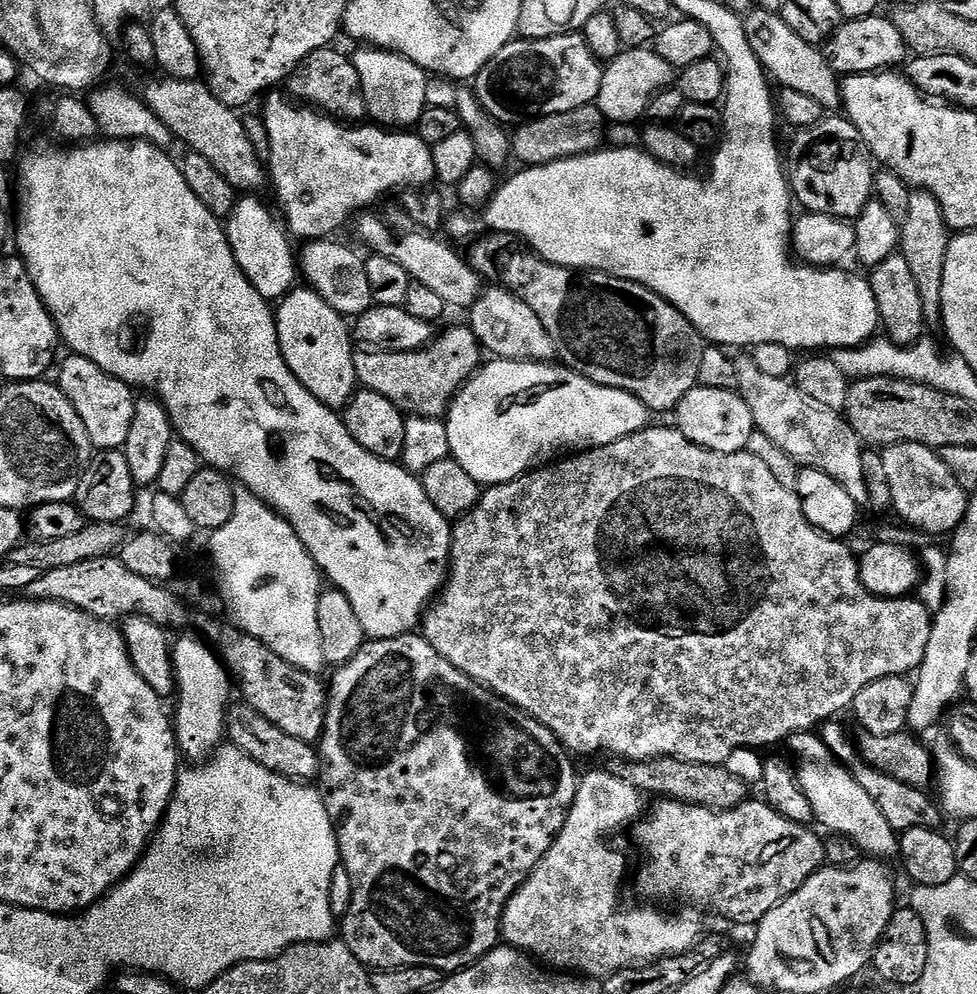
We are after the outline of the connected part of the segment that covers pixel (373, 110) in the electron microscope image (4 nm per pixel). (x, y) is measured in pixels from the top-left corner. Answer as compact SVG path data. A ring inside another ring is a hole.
M371 46L361 47L357 56L351 57L360 79L360 92L364 95L364 106L369 117L373 116L377 125L388 130L408 130L422 118L426 102L426 86L429 73L417 64L399 56Z

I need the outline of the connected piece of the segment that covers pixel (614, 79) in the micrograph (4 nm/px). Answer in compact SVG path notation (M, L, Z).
M653 49L623 51L618 59L605 67L603 82L597 96L597 108L611 125L633 125L647 113L649 102L665 91L675 79L676 72Z

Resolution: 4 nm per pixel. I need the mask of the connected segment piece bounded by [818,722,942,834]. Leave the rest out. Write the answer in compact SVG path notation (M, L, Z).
M828 722L819 729L818 735L823 744L832 752L833 756L845 766L851 766L850 771L858 782L858 786L862 786L862 790L866 790L866 794L870 794L870 799L874 801L874 806L878 806L878 810L882 810L886 822L890 822L892 829L898 834L909 832L912 828L936 828L939 825L942 812L939 807L920 789L920 786L904 784L900 780L896 780L892 776L882 774L878 770L874 770L869 764L857 762L858 748L848 737L848 732L842 725L836 724L840 722Z

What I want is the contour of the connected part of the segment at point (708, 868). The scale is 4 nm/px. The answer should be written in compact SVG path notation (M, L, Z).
M750 798L744 803L739 804L737 808L730 809L729 812L711 812L709 808L698 808L689 804L679 804L676 800L661 799L659 802L653 803L650 811L635 825L636 844L644 851L644 869L640 872L640 880L644 883L644 892L648 896L653 896L656 900L672 900L677 896L680 900L689 900L692 904L697 904L700 908L713 908L720 916L725 916L728 920L733 920L736 924L749 924L755 926L766 914L770 914L770 910L774 910L774 906L778 906L786 898L790 898L790 894L794 894L794 890L798 890L798 886L802 886L814 875L818 869L825 863L824 859L824 840L816 837L811 827L795 824L786 818L782 818L782 814L778 814L769 804L765 804L763 799Z

